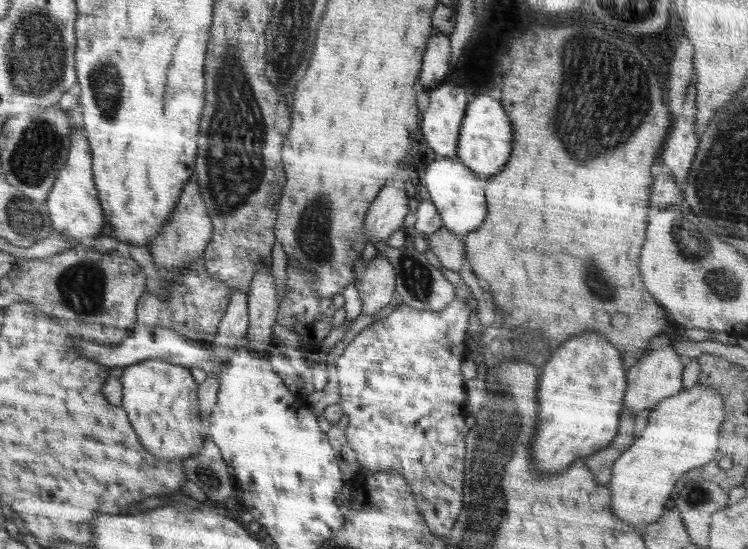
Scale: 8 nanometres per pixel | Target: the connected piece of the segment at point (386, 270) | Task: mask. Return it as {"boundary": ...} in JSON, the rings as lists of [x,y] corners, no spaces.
{"boundary":[[[379,247],[377,257],[366,263],[365,273],[356,280],[362,300],[361,314],[372,316],[373,320],[382,314],[395,292],[395,270],[387,257],[386,247]]]}

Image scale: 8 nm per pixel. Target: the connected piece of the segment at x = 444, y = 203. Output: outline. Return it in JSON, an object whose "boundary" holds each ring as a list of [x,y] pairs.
{"boundary":[[[453,157],[436,159],[424,172],[424,182],[430,200],[438,209],[443,222],[443,227],[454,234],[467,235],[476,230],[482,220],[486,218],[486,200],[484,200],[484,184],[474,172]]]}

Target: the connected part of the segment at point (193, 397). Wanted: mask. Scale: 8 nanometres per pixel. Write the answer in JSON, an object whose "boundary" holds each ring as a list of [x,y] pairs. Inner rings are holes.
{"boundary":[[[153,358],[148,361],[140,361],[129,365],[124,369],[123,375],[119,378],[123,386],[122,408],[128,412],[130,424],[134,428],[140,444],[154,456],[166,460],[166,462],[183,462],[190,455],[201,451],[203,440],[208,436],[207,423],[200,415],[198,409],[197,384],[190,369],[172,364],[163,358]]]}

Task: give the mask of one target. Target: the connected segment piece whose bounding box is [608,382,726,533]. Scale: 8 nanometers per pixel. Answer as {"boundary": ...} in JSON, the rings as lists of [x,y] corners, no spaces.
{"boundary":[[[698,382],[669,396],[650,411],[648,425],[640,436],[614,462],[612,492],[614,514],[630,522],[642,533],[645,525],[662,516],[671,504],[674,484],[686,473],[704,468],[716,458],[720,446],[721,426],[726,418],[726,403],[713,388]]]}

